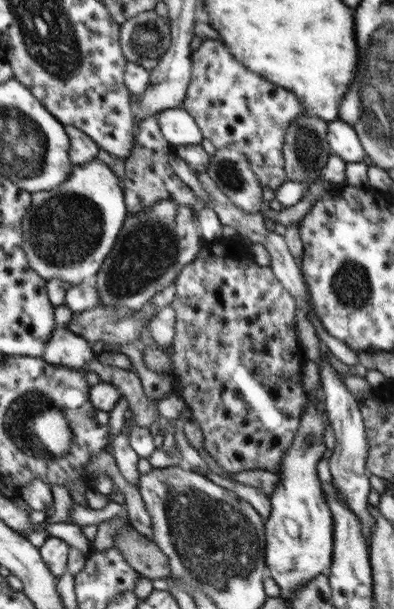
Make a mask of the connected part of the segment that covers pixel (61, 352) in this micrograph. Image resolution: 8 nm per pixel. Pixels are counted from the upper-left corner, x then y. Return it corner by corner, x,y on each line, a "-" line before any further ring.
57,326
50,332
49,341
45,345
42,359
59,367
69,367
77,371
87,372
87,364
89,364
89,361
97,361
98,355
92,350
91,343
75,335
68,327

